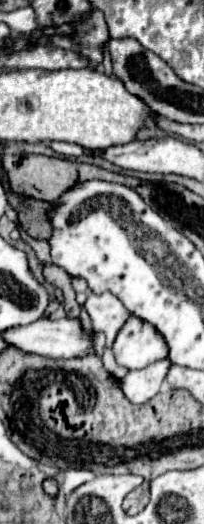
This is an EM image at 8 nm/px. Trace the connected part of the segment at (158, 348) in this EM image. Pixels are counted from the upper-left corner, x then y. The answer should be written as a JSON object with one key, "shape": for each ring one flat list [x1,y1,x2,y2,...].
{"shape":[[130,315,130,319,118,331,112,351,116,361,128,369,142,369,168,357,166,339,154,329,154,325,134,315]]}

